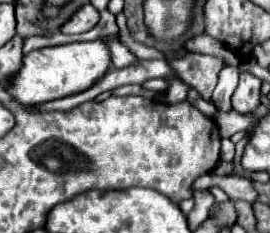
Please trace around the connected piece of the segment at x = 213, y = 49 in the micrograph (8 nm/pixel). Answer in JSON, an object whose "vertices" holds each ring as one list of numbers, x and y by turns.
{"vertices":[[205,34,186,41,184,47,189,52,203,53,221,58,232,66,239,66,241,63,240,56,237,57,236,54,224,48,218,40]]}

